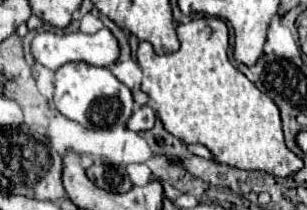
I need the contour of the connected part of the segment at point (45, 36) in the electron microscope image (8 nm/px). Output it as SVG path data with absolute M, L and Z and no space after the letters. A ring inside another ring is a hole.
M107 27L99 29L93 35L87 35L87 33L81 33L81 31L61 33L61 35L59 33L51 33L51 31L39 31L35 35L35 39L31 41L31 53L41 65L45 65L45 67L49 67L53 71L57 71L61 65L71 63L71 61L83 61L83 63L97 65L97 67L107 67L107 65L117 61L119 45L117 45L115 35Z

